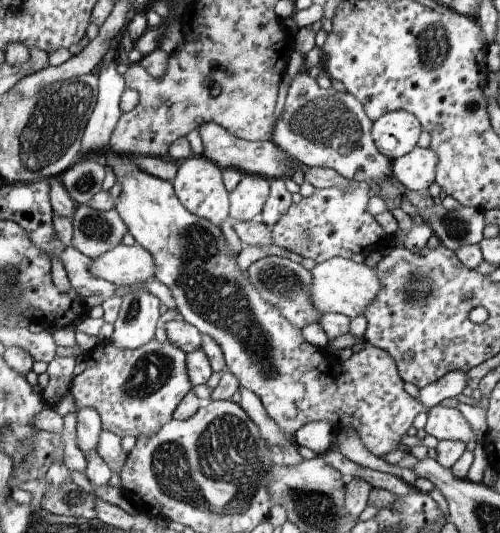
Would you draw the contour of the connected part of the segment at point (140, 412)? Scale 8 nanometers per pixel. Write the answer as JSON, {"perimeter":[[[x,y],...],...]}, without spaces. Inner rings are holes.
{"perimeter":[[[152,339],[150,343],[134,351],[126,351],[122,347],[116,347],[111,341],[107,341],[94,355],[87,357],[86,370],[73,377],[69,391],[74,397],[78,410],[90,407],[100,415],[103,431],[115,433],[119,438],[156,435],[173,418],[178,403],[188,395],[190,389],[193,389],[186,363],[187,358],[187,352],[182,348],[174,347],[174,344],[168,340],[160,343]]]}

